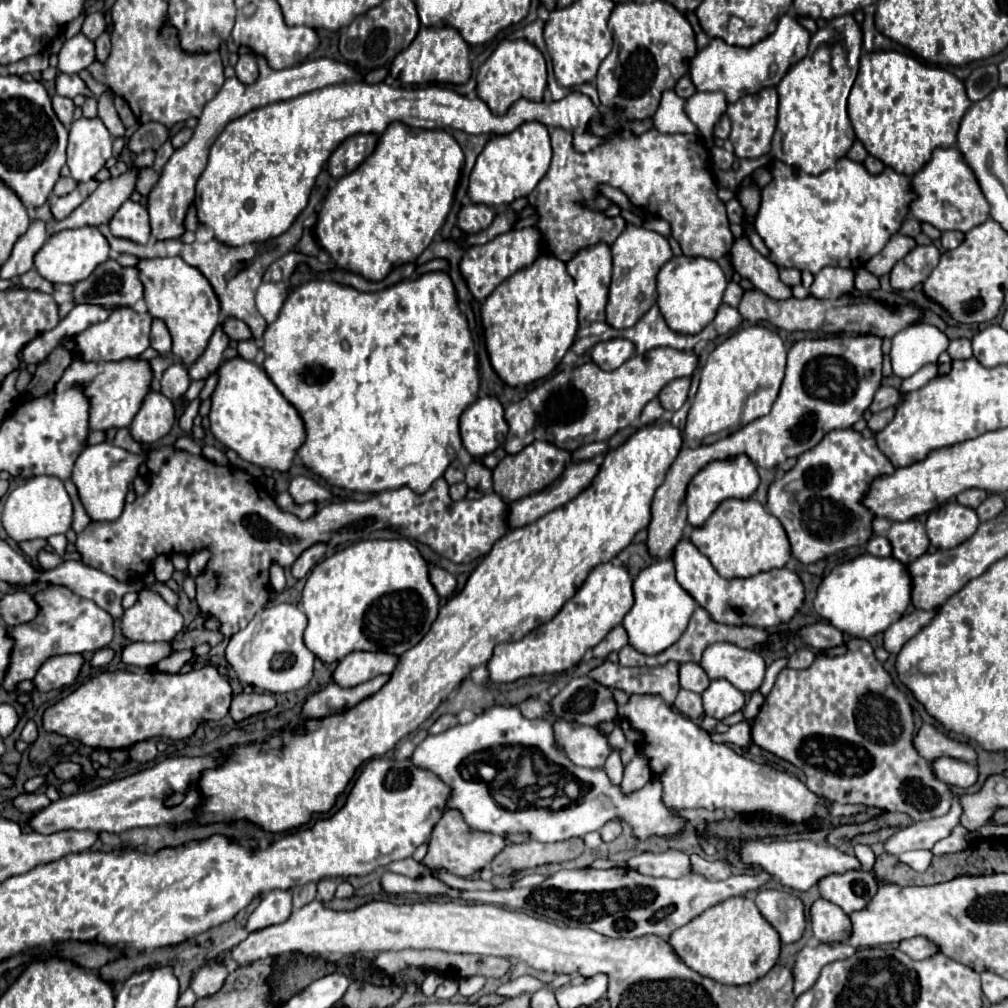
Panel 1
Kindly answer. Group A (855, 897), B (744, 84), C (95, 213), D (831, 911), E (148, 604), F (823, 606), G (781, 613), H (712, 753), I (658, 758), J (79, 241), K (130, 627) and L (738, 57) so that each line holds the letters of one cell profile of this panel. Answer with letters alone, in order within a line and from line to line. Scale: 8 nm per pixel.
A
B L
C
D
E K
F
G
H I
J

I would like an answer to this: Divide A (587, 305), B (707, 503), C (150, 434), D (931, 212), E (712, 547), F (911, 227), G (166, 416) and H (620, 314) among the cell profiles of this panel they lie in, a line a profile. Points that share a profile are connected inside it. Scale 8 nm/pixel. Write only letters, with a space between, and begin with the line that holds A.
A
B
C G
D
E
F
H

